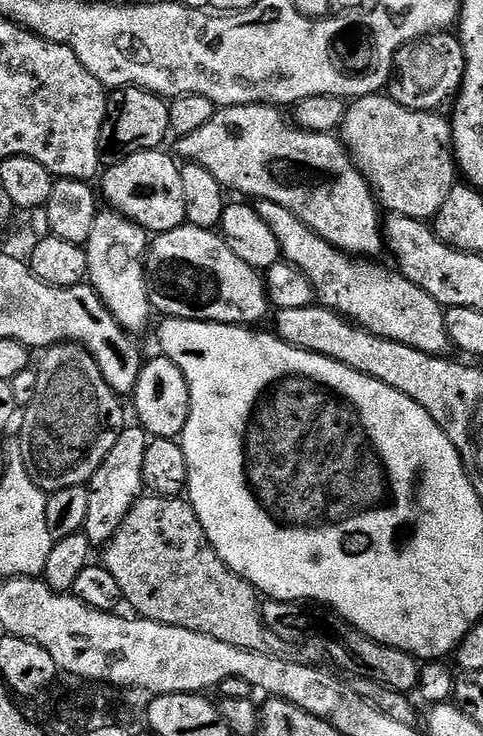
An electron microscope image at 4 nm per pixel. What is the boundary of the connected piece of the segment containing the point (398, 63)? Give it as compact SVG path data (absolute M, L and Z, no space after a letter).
M447 31L434 32L431 36L421 36L419 40L411 40L396 52L392 63L392 75L388 77L386 85L387 95L391 96L398 106L406 106L415 112L436 112L444 103L451 101L460 91L460 84L464 81L464 51L459 39Z

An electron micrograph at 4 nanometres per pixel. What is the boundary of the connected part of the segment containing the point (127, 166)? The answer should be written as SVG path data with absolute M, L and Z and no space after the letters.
M164 150L136 151L115 162L117 164L113 168L105 167L102 172L102 200L108 203L105 205L111 211L117 212L125 220L132 220L149 234L169 232L185 223L181 167Z

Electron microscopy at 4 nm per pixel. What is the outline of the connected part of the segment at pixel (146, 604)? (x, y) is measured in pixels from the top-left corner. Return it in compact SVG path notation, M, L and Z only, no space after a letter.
M157 494L138 499L103 551L104 568L114 576L121 597L136 611L133 613L137 617L206 634L242 650L267 652L273 647L274 636L264 624L261 597L250 581L230 570L230 566L226 566L224 559L214 551L187 499Z

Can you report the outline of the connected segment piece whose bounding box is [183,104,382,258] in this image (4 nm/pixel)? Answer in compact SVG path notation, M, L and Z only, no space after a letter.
M258 104L217 110L210 121L191 132L183 141L188 158L210 170L223 189L238 192L244 195L241 197L252 200L272 201L290 210L308 228L340 251L356 258L376 258L382 252L382 228L378 216L376 220L378 205L368 181L353 164L348 149L335 135L304 132L286 118L285 121L279 112L281 111L273 105Z

